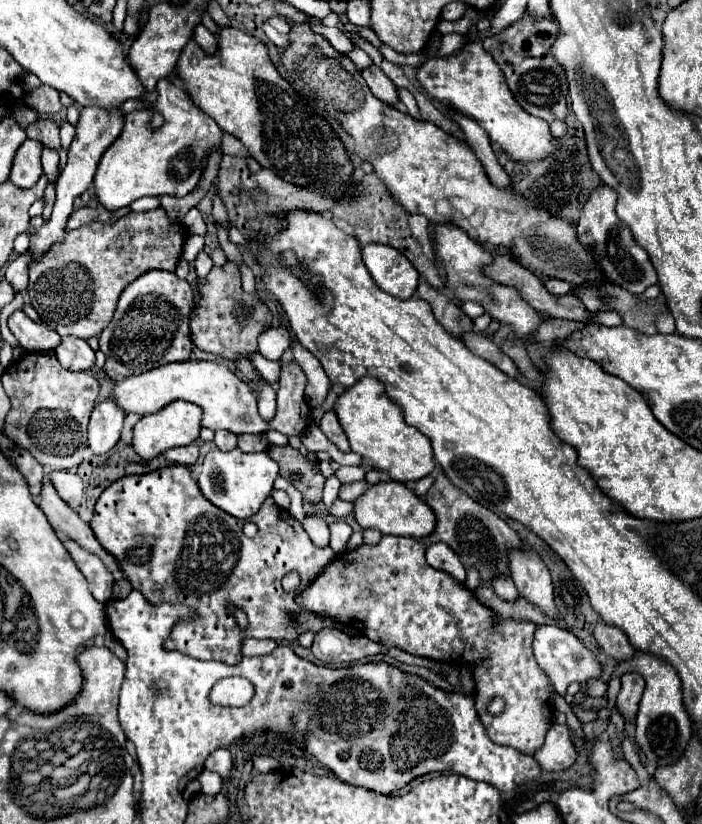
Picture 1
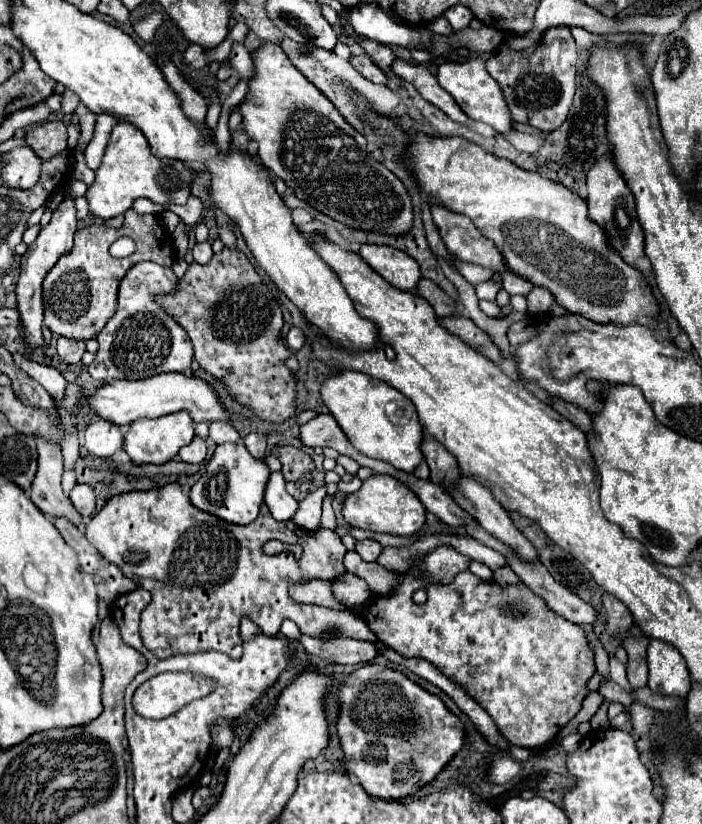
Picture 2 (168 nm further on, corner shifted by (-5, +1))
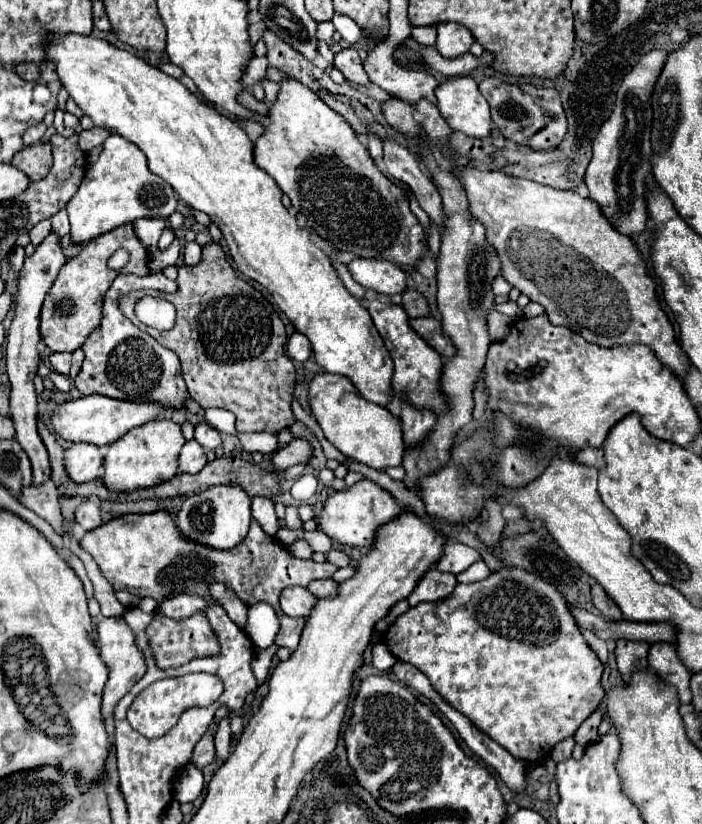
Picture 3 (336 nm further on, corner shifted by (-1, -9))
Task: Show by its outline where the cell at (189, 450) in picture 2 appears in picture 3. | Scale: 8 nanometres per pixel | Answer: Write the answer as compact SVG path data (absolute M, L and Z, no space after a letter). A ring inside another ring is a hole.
M186 441L186 445L180 451L180 473L198 473L206 463L206 453L198 445L198 441Z

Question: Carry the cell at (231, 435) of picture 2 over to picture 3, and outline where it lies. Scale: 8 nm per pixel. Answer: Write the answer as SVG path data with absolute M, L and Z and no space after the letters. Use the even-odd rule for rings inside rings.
M198 423L196 429L194 429L194 439L202 445L202 447L208 447L208 449L216 449L222 445L222 439L220 439L220 433L210 427L208 423Z

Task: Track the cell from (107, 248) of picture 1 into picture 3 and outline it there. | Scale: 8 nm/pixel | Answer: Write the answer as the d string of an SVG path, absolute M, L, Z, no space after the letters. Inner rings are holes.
M122 225L110 233L104 233L102 237L96 237L94 241L88 241L82 247L82 251L70 261L66 261L64 267L60 269L52 289L46 295L46 301L42 305L42 317L40 317L40 335L50 351L72 353L82 347L88 333L92 333L98 327L98 321L102 321L102 301L104 301L106 289L112 285L118 273L148 275L148 251L136 237L132 225ZM120 247L130 253L130 259L124 265L124 269L112 271L108 267L108 259Z

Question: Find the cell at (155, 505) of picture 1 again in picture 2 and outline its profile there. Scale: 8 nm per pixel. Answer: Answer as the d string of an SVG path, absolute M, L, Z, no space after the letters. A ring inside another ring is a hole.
M178 481L174 483L168 483L160 489L152 489L152 491L128 491L128 493L120 493L120 495L114 495L112 499L108 499L108 503L92 517L92 521L86 525L86 537L88 541L98 549L98 553L108 559L110 563L114 563L116 567L122 569L122 573L132 579L138 587L144 587L152 593L152 601L148 603L148 607L142 611L142 625L140 625L140 633L142 633L142 641L144 645L158 657L158 659L166 659L166 657L172 657L172 655L180 655L180 653L204 653L204 651L220 651L220 653L226 653L228 657L232 659L240 659L242 657L242 639L240 639L240 633L238 633L238 627L240 627L240 619L242 617L248 617L250 621L254 621L264 635L268 637L276 637L280 633L280 625L284 619L292 619L300 631L304 635L312 635L312 637L352 637L352 639L362 639L362 641L376 641L376 635L366 627L366 621L351 610L334 611L318 605L302 605L302 603L296 603L290 595L288 595L288 587L290 585L296 585L296 583L304 583L304 581L314 581L314 579L336 579L338 575L342 575L346 569L342 565L342 559L346 555L346 547L342 545L340 537L332 531L332 529L318 529L318 531L306 531L302 527L296 525L296 531L288 527L288 523L282 523L282 521L276 521L268 507L262 505L260 509L260 515L256 521L252 521L250 525L234 525L234 523L228 523L228 521L222 521L220 517L212 515L212 513L206 513L206 511L198 511L192 503L190 503L190 497L184 493L182 485ZM270 539L278 539L282 541L284 545L300 545L302 547L302 555L300 559L296 561L292 551L282 551L278 555L264 555L262 551L262 545Z

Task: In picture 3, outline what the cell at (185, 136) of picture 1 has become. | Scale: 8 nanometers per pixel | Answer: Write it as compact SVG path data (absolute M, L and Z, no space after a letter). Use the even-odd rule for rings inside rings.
M110 135L104 141L104 151L98 161L88 167L78 193L66 205L70 217L70 237L72 243L82 245L120 225L134 223L136 219L166 219L176 211L176 205L178 199L174 189L170 189L162 177L150 173L146 155L136 145L130 145L130 141Z

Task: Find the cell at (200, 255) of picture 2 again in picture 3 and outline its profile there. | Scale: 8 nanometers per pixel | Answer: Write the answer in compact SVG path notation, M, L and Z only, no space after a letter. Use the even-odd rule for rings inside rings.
M196 241L184 245L184 263L186 265L196 265L200 257L202 257L202 247Z

